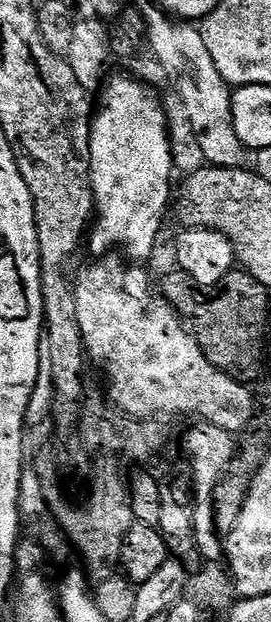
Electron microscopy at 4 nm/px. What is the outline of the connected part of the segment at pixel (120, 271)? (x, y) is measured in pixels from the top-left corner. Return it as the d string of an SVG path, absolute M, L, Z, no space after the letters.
M105 255L94 260L97 262L90 269L83 270L81 278L75 281L79 331L88 360L92 364L94 361L101 365L109 380L109 401L126 418L166 419L181 417L186 413L189 417L197 417L193 419L204 419L210 425L223 427L228 433L244 433L247 423L251 423L253 418L254 390L248 384L228 377L207 360L196 337L177 314L177 310L172 309L155 288L155 281L149 278L145 267L130 267L120 256L113 256L117 255Z

